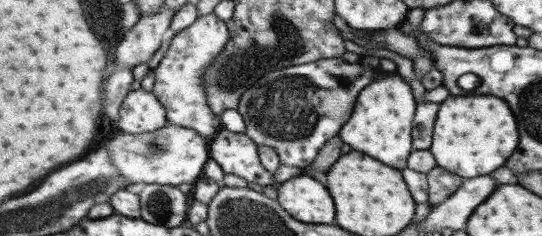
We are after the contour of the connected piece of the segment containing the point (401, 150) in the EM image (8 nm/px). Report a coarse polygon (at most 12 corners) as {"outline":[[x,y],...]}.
{"outline":[[401,77],[359,91],[339,137],[403,169],[415,106]]}

